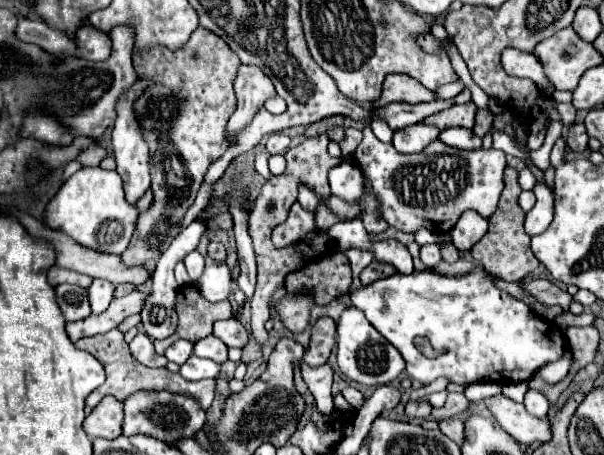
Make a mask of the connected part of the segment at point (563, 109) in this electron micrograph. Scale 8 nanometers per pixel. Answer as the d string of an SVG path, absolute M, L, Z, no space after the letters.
M554 102L554 108L558 110L558 114L562 118L562 124L566 128L570 128L576 120L576 108L572 108L572 104L564 104L564 102Z

